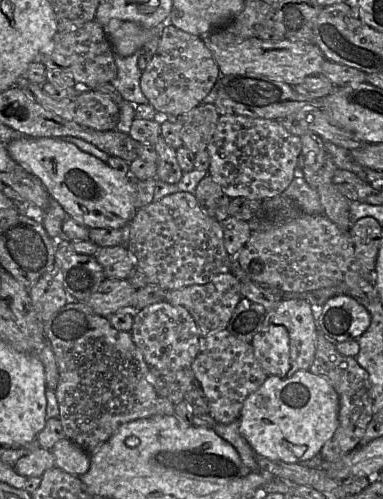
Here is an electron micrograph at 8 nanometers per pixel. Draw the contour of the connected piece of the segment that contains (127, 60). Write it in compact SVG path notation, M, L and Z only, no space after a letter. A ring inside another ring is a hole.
M142 49L128 57L121 57L114 52L114 61L117 67L117 75L111 81L113 86L120 92L125 101L134 104L149 104L147 97L140 87L142 72L138 67L138 58Z

